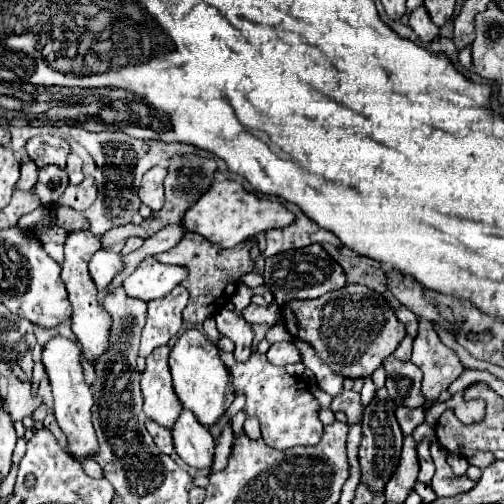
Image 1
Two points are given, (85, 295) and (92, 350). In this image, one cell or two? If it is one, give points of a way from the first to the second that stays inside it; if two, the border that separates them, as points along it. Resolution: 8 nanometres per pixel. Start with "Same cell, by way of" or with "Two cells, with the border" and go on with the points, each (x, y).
Same cell, by way of (85, 308)

